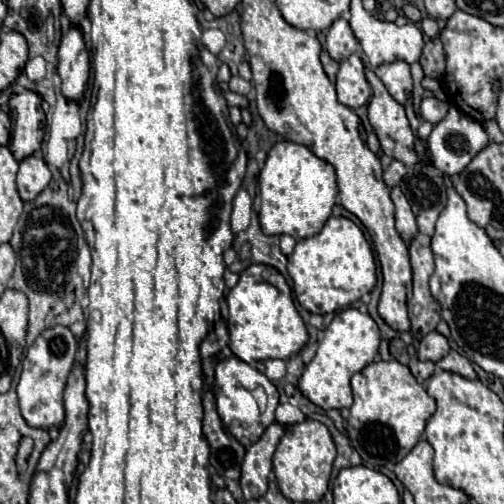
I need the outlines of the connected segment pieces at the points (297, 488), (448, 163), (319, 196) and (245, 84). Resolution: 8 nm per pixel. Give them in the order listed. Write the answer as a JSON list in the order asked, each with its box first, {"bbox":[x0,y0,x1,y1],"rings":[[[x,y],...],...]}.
[{"bbox":[274,420,336,502],"rings":[[[304,420],[286,428],[286,434],[282,436],[274,452],[274,474],[278,488],[292,502],[318,502],[328,490],[332,462],[336,454],[334,440],[322,422]]]},{"bbox":[428,106,490,176],"rings":[[[450,106],[448,116],[442,122],[438,122],[434,126],[432,134],[428,136],[428,150],[432,154],[432,166],[436,166],[446,176],[460,174],[470,164],[472,156],[476,156],[476,152],[486,148],[488,142],[490,140],[488,140],[488,134],[484,132],[482,124],[464,116],[464,112],[460,112],[456,106]]]},{"bbox":[258,140,338,240],"rings":[[[290,140],[276,142],[270,148],[266,164],[258,174],[258,190],[261,199],[258,219],[262,232],[264,234],[290,234],[296,240],[302,240],[302,238],[308,238],[308,236],[314,236],[316,232],[320,232],[320,228],[332,214],[332,206],[336,204],[336,194],[338,194],[334,166],[330,162],[318,158],[308,146],[296,144]]]},{"bbox":[229,76,254,96],"rings":[[[232,76],[229,82],[229,89],[238,94],[247,96],[253,91],[254,85],[239,76]]]}]

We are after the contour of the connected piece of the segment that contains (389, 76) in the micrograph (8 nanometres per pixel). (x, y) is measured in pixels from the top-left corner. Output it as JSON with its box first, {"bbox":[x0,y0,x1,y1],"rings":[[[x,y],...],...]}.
{"bbox":[376,60,412,106],"rings":[[[402,60],[392,62],[392,64],[382,64],[376,70],[376,76],[384,82],[388,94],[400,102],[402,106],[408,102],[412,94],[412,76],[410,76],[410,66],[404,64]]]}

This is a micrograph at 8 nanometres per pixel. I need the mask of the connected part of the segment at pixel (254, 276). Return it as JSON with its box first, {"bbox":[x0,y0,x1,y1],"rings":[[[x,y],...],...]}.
{"bbox":[228,264,308,362],"rings":[[[252,264],[242,274],[238,284],[228,292],[228,332],[230,350],[244,362],[260,362],[270,358],[290,358],[308,342],[306,326],[296,312],[290,286],[284,276],[266,264]]]}

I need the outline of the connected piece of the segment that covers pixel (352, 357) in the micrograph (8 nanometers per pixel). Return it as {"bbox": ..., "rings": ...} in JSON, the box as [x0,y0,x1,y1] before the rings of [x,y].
{"bbox":[298,308,380,410],"rings":[[[356,308],[340,310],[328,324],[328,328],[324,328],[324,338],[316,350],[316,356],[300,376],[298,384],[300,392],[324,410],[350,408],[352,406],[350,378],[376,358],[378,344],[380,344],[380,330],[370,314],[362,314]]]}

